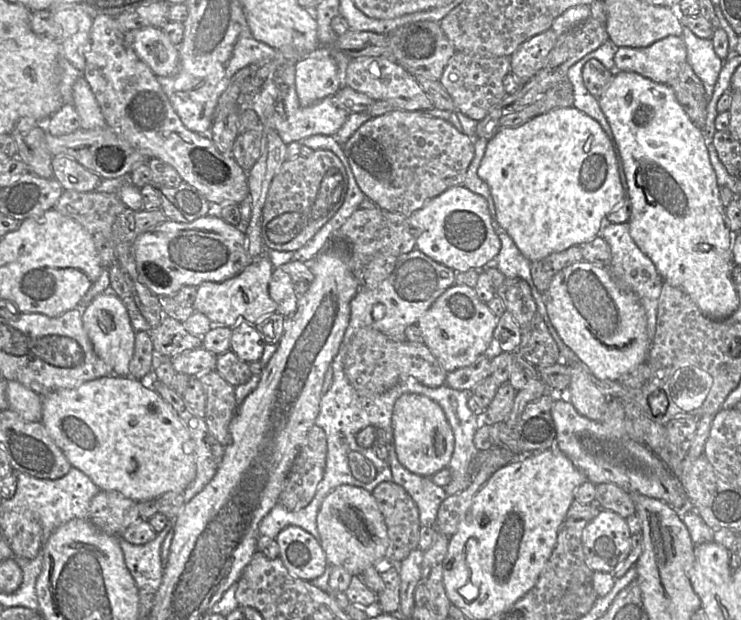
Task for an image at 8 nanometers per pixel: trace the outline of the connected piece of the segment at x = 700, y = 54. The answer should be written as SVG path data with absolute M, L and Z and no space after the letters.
M682 26L682 34L687 49L687 62L701 80L708 103L724 61L715 53L710 38L699 38L686 26Z

